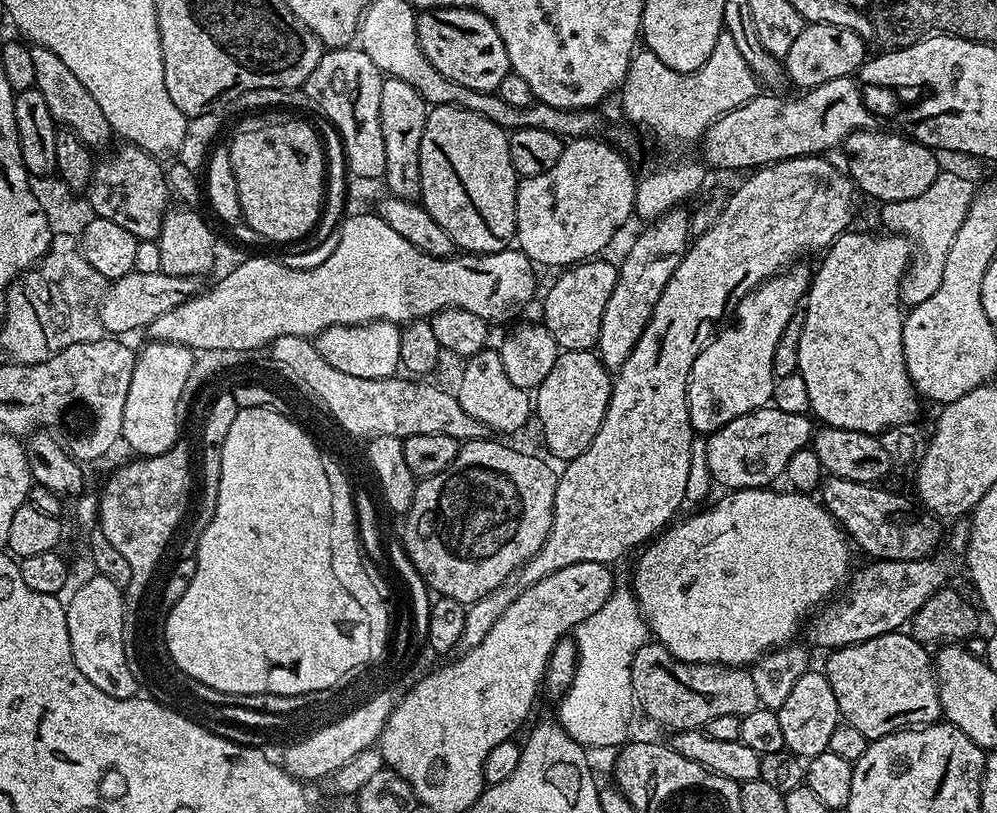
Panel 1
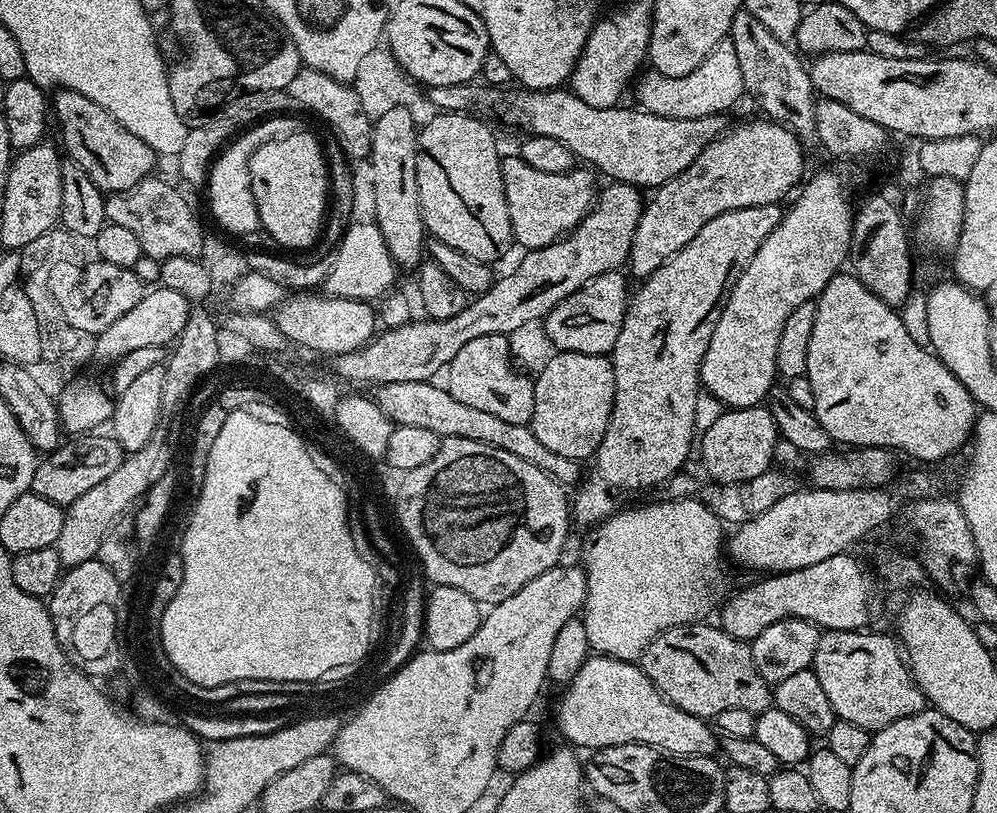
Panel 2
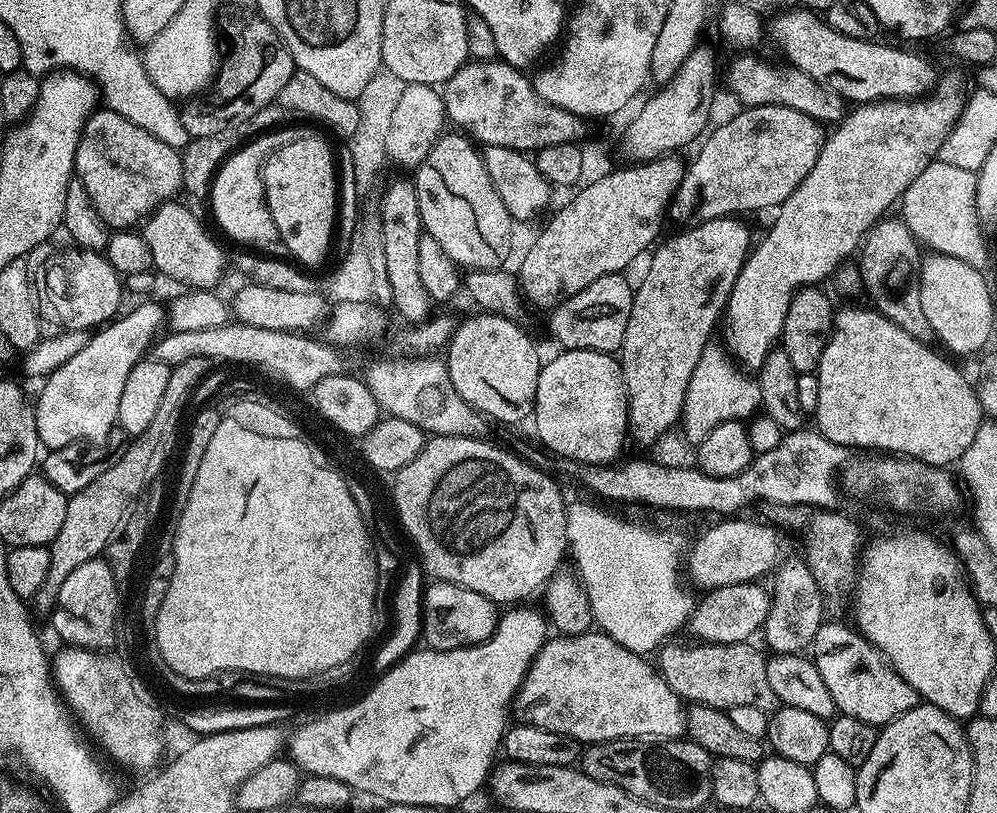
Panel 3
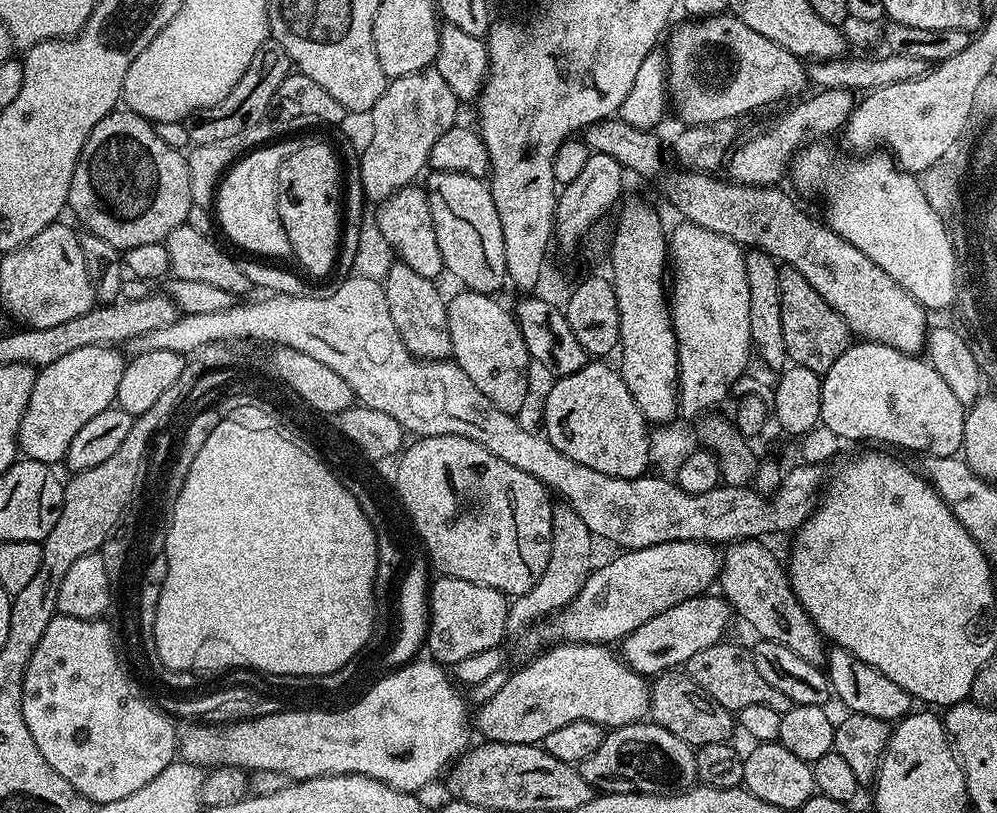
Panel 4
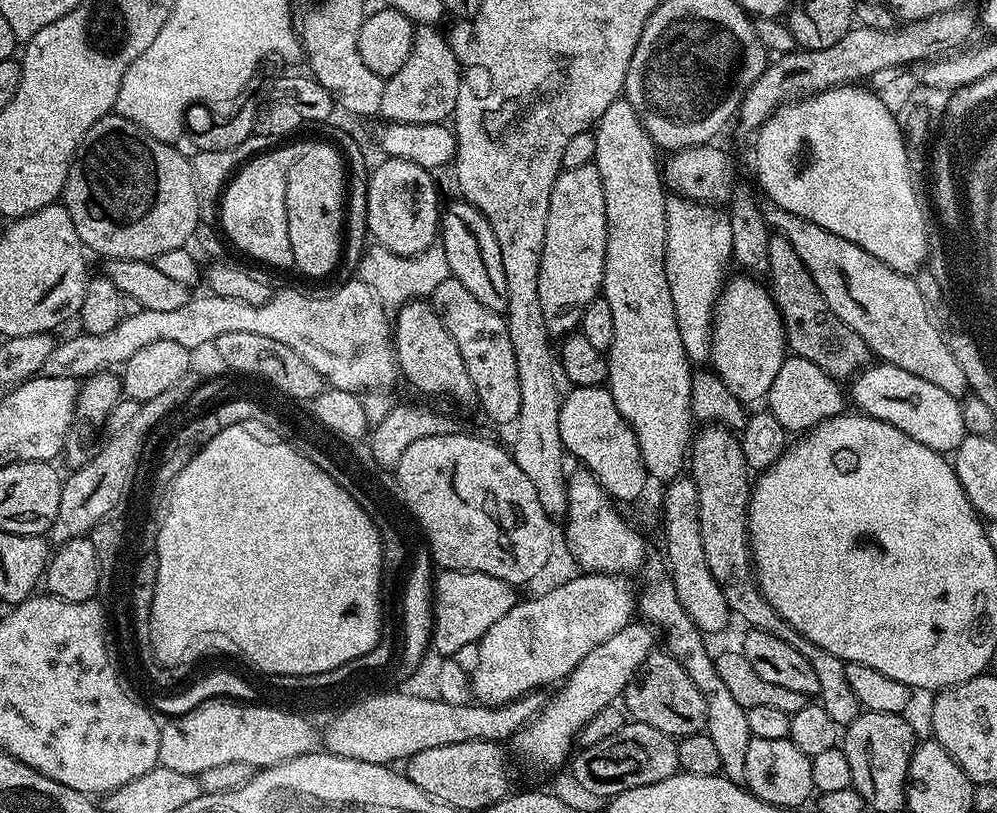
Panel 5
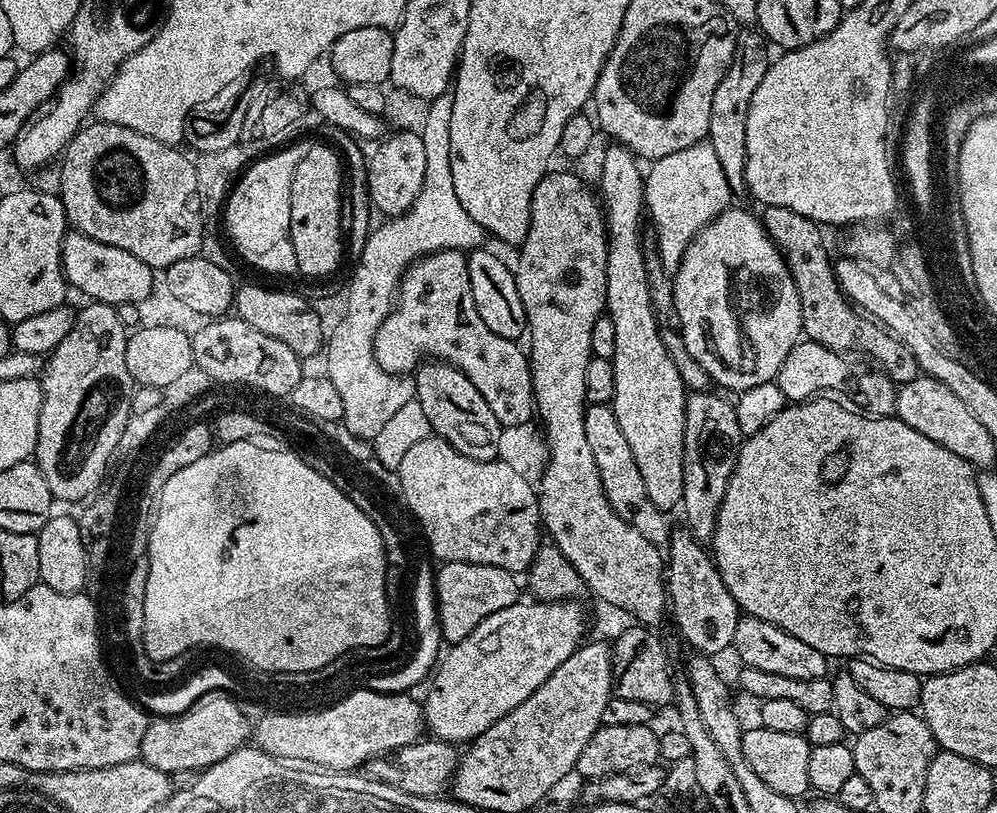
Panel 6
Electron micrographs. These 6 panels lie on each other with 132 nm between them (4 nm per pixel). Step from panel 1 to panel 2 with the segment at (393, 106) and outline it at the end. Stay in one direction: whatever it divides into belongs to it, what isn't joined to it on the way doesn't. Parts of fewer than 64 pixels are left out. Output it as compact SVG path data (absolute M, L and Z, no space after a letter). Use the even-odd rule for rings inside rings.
M411 107L386 110L386 114L375 117L372 126L372 151L370 165L374 174L375 209L377 210L375 223L380 227L382 238L390 250L392 259L401 269L419 269L426 256L426 229L420 199L418 198L418 170L416 169L416 142L418 139L418 123L412 117Z

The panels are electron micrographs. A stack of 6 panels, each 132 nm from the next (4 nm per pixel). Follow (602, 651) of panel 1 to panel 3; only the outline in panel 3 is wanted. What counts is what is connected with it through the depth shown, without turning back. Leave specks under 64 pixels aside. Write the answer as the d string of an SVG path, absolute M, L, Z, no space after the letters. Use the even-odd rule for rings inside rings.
M576 500L566 507L566 538L570 545L571 559L572 556L576 559L578 579L588 595L595 627L614 638L614 642L626 646L626 650L647 657L648 652L655 653L665 641L675 637L672 635L683 624L685 627L691 621L694 599L680 585L682 552L680 556L680 544L670 533L619 520L588 500Z

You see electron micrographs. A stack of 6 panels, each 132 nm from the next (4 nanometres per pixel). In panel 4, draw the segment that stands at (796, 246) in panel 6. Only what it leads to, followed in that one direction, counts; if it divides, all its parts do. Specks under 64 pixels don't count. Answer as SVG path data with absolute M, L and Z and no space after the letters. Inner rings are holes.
M781 267L780 293L782 338L786 341L789 361L806 370L821 374L828 372L830 366L834 366L834 362L838 362L838 358L842 358L842 354L850 346L847 322L828 305L822 294L818 294L818 290L814 290L814 286L810 286L810 282L806 282L806 278L802 278L802 274L798 274L798 270Z

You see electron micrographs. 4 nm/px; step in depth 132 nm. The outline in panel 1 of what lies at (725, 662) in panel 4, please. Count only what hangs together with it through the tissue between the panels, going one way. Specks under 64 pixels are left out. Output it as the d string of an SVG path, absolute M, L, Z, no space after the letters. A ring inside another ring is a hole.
M659 642L644 644L634 654L634 662L630 666L632 694L635 703L653 720L664 728L672 728L673 733L690 732L703 729L710 718L718 718L722 714L734 714L742 717L760 707L758 690L754 690L754 678L747 667L729 668L727 664L687 664L675 660Z

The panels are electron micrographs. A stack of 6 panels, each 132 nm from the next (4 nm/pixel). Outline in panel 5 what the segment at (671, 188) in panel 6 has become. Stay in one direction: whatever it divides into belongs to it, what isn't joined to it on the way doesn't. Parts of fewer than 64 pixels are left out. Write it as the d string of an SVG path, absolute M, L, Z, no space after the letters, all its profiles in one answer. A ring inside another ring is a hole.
M669 195L664 257L666 282L670 282L670 298L674 298L674 318L678 318L682 346L693 365L707 365L712 355L712 313L716 311L716 300L724 291L729 275L728 264L733 263L727 211L717 210L713 205L698 200Z

